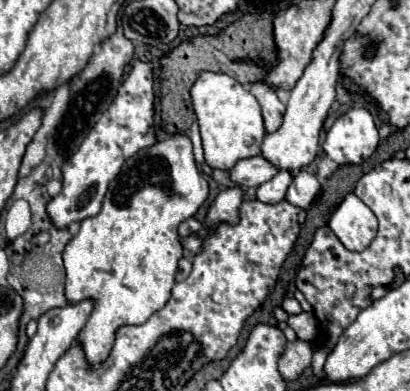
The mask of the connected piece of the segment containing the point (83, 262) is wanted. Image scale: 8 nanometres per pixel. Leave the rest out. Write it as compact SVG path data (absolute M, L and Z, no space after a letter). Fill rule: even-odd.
M174 134L128 158L116 180L112 180L108 186L102 210L96 216L82 220L80 232L64 248L66 298L68 302L94 298L94 310L78 336L78 342L84 346L86 358L92 366L98 366L108 358L114 344L114 334L120 326L144 324L168 302L178 260L184 254L178 236L178 224L192 218L206 198L208 182L194 162L192 142L186 134Z

